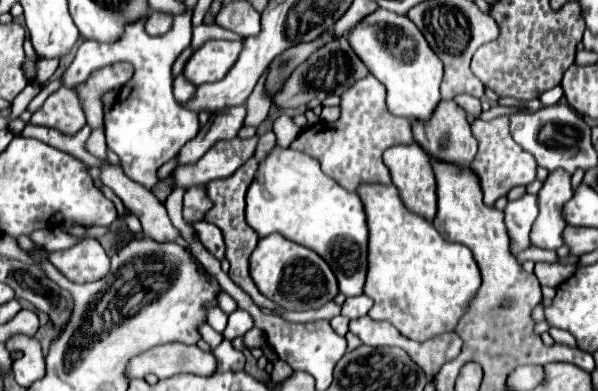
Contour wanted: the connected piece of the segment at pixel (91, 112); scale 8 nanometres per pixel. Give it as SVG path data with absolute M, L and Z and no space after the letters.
M116 62L92 72L86 82L74 86L78 98L82 100L82 110L86 115L87 124L92 129L104 127L102 96L112 88L122 88L130 80L132 72L134 72L132 64Z

